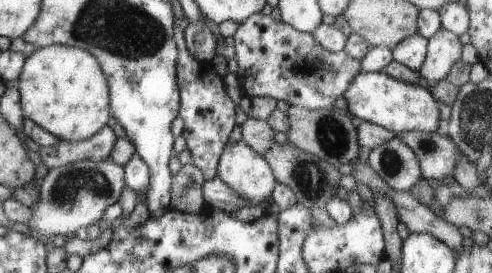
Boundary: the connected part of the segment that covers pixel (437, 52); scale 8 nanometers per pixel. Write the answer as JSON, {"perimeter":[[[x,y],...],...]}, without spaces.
{"perimeter":[[[441,28],[428,39],[424,62],[417,70],[426,85],[445,79],[454,63],[461,60],[463,45],[458,37]]]}

